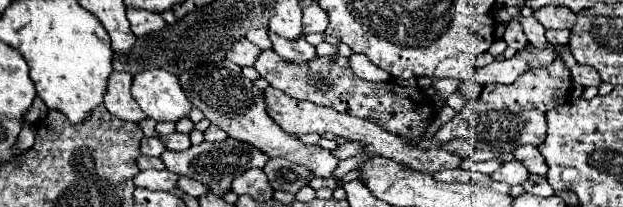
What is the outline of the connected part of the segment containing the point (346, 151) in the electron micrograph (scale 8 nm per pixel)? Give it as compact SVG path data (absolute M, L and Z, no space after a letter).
M347 140L347 142L339 142L339 148L333 150L335 156L339 156L339 160L345 160L349 156L355 156L355 154L361 154L365 150L365 146L361 142L355 142L355 140Z

